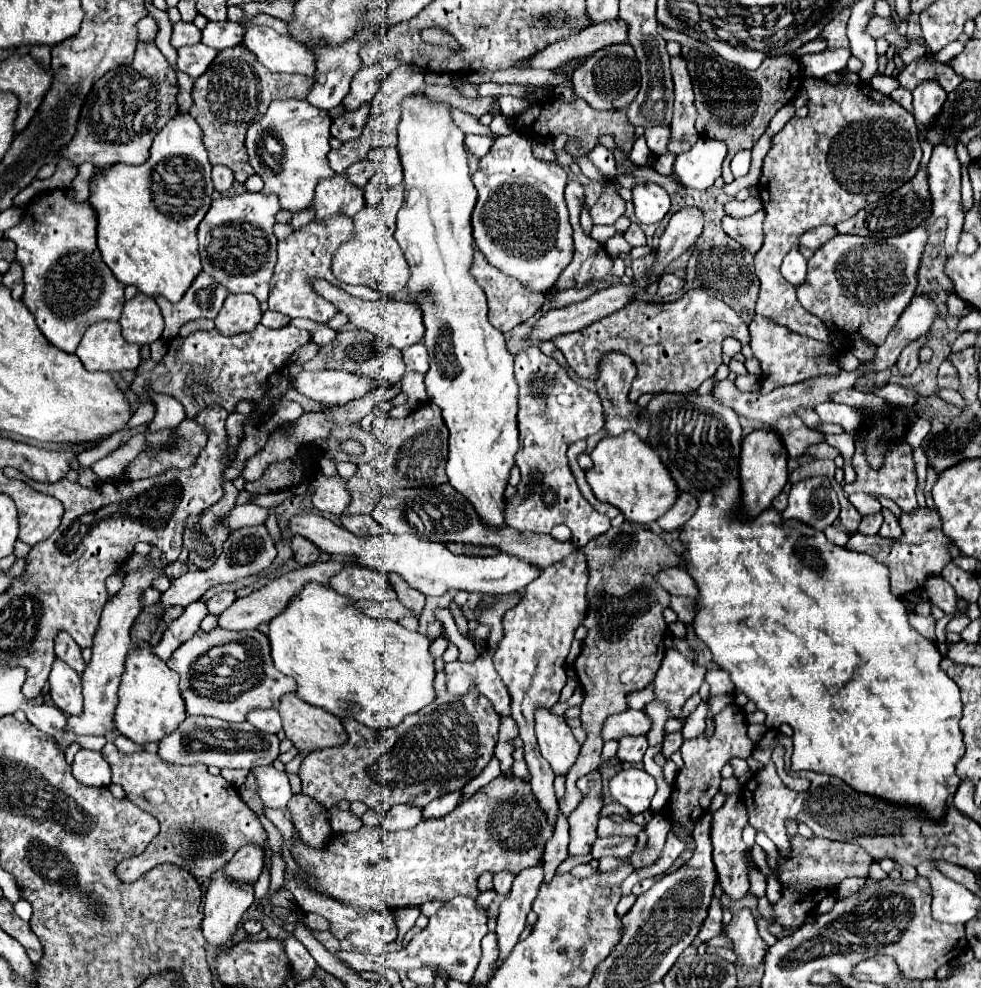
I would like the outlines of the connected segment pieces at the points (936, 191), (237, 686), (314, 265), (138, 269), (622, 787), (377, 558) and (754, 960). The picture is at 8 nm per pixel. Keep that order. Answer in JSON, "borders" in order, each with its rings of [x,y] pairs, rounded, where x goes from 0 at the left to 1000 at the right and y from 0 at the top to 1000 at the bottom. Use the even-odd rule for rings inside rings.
{"borders":[[[[953,147],[947,173],[947,191],[951,199],[951,220],[965,220],[965,256],[976,254],[978,236],[982,230],[982,207],[980,207],[980,165],[973,151],[967,147]]],[[[215,637],[215,639],[201,639],[193,649],[182,653],[178,661],[170,667],[170,673],[174,673],[176,679],[182,681],[182,699],[189,710],[191,724],[207,724],[207,726],[221,726],[235,732],[248,732],[252,728],[252,722],[256,718],[282,718],[284,707],[291,701],[301,699],[301,687],[284,681],[278,675],[276,667],[276,655],[272,643],[266,639],[231,639],[231,637]],[[244,649],[260,649],[264,653],[264,669],[258,671],[258,685],[244,683],[242,673],[229,673],[227,669],[213,667],[211,659],[219,653],[229,651],[244,651]]],[[[346,216],[341,220],[333,220],[333,224],[319,222],[317,226],[309,228],[307,232],[299,234],[293,242],[288,242],[282,250],[284,262],[282,262],[282,268],[278,272],[278,280],[276,280],[276,293],[272,304],[273,313],[291,317],[295,321],[311,321],[311,323],[325,325],[325,327],[331,327],[331,325],[338,323],[345,317],[344,312],[319,295],[317,282],[331,282],[348,293],[354,293],[354,297],[370,301],[370,303],[388,303],[386,295],[380,295],[374,290],[352,288],[344,280],[339,280],[339,276],[337,276],[339,256],[350,244],[354,244],[358,240],[358,236],[360,236],[358,222],[354,218]]],[[[182,114],[158,137],[154,159],[146,167],[113,167],[93,185],[91,205],[99,214],[99,248],[105,264],[123,286],[138,288],[152,301],[168,301],[174,307],[185,305],[187,297],[205,274],[201,228],[215,210],[215,197],[215,167],[207,147],[207,137],[193,114]]],[[[641,776],[631,780],[621,790],[621,801],[627,811],[641,819],[641,823],[649,825],[662,819],[662,813],[670,801],[670,793],[660,780]]],[[[311,519],[301,521],[295,525],[295,537],[301,541],[309,541],[317,550],[321,550],[327,558],[348,564],[358,564],[366,572],[374,572],[378,576],[390,578],[390,580],[407,580],[419,594],[427,596],[433,603],[451,603],[458,596],[472,596],[472,598],[484,598],[484,600],[523,600],[531,598],[535,592],[545,588],[554,576],[545,576],[543,572],[535,572],[533,566],[521,564],[517,560],[509,560],[503,564],[476,564],[476,562],[462,562],[452,550],[448,548],[435,548],[425,546],[421,541],[409,541],[401,544],[394,537],[384,544],[362,544],[348,531],[341,531],[337,525],[323,521],[323,519]]],[[[755,920],[747,932],[737,938],[737,946],[747,952],[747,963],[753,969],[753,979],[768,983],[782,967],[782,954],[774,948],[770,930],[764,920]]]]}

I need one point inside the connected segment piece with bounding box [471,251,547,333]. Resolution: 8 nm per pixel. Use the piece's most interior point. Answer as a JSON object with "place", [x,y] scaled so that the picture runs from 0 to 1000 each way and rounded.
{"place":[520,307]}

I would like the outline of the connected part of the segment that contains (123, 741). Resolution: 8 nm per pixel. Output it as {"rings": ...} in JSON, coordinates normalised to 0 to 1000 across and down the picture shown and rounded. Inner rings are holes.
{"rings":[[[121,744],[116,750],[116,753],[122,760],[127,763],[147,760],[147,755],[141,755],[140,752],[137,752],[125,744]]]}

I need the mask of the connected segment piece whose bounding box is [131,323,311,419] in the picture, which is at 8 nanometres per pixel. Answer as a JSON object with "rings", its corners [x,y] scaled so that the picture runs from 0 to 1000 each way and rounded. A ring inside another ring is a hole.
{"rings":[[[266,327],[254,335],[240,341],[227,341],[221,333],[199,335],[191,343],[178,341],[172,347],[172,353],[164,367],[148,363],[142,369],[140,384],[134,388],[134,394],[142,400],[144,406],[154,406],[148,398],[148,390],[158,398],[170,398],[187,408],[191,422],[201,422],[211,410],[225,410],[231,416],[240,414],[240,408],[246,404],[266,406],[270,400],[272,382],[288,373],[301,353],[315,347],[315,335],[291,329],[284,333],[272,333]]]}

